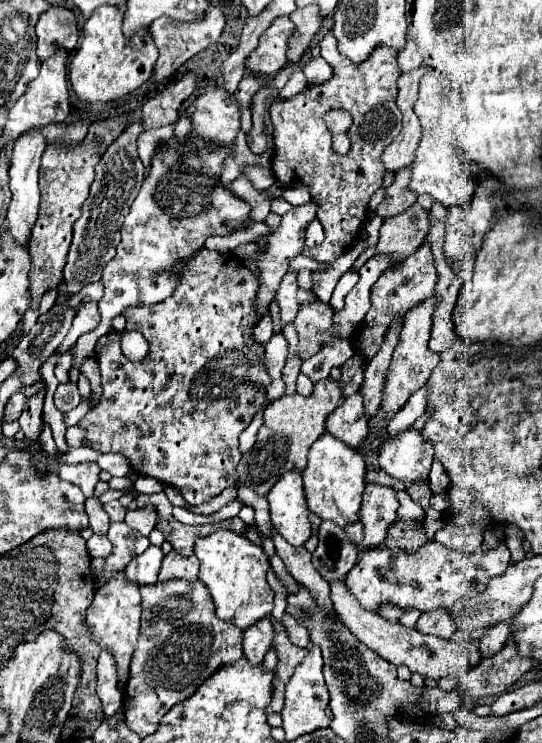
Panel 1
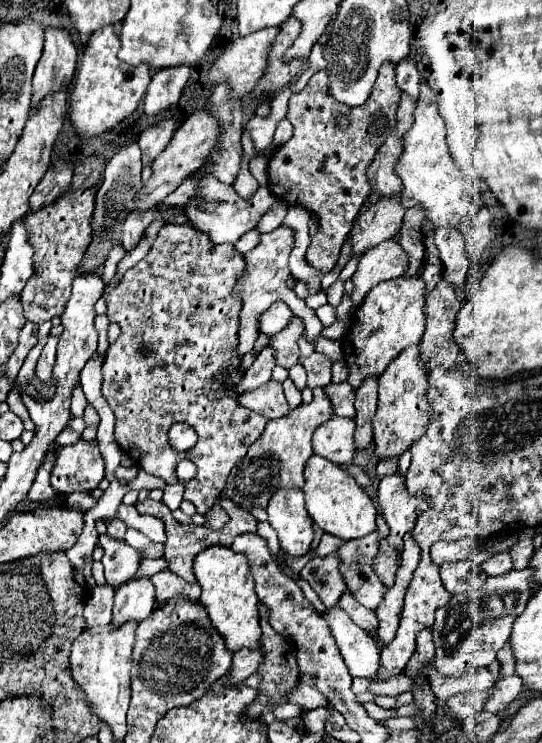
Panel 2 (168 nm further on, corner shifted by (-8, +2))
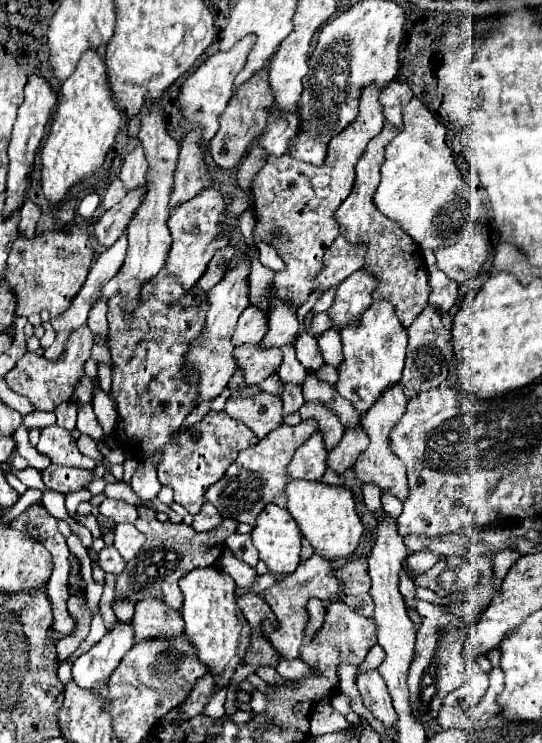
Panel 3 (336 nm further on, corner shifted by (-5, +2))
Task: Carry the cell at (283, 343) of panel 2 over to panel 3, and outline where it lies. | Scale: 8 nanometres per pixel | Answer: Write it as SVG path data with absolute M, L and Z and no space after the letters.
M235 348L233 352L237 368L243 372L245 388L255 386L277 372L281 364L281 350L279 348Z

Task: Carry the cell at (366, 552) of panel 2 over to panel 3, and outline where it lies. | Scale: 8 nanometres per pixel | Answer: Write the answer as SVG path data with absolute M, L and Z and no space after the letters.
M311 556L309 560L301 562L299 568L285 576L283 580L279 580L275 586L267 588L263 592L263 600L271 606L271 610L275 612L277 620L279 620L279 630L271 630L267 632L269 634L269 640L271 644L275 646L275 650L285 656L287 660L293 660L297 658L297 652L299 652L299 646L303 644L303 628L309 620L309 614L307 614L307 600L309 598L331 598L331 596L337 596L339 592L339 584L337 584L337 578L335 578L335 570L329 568L331 562L327 560L321 560L321 556Z

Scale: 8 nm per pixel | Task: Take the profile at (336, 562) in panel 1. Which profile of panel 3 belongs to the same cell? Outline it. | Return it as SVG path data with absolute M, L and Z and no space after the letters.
M313 598L313 600L309 600L309 622L307 622L307 626L305 626L305 630L303 630L303 636L305 638L313 638L315 636L315 632L321 628L321 624L323 624L323 616L325 616L325 604L321 602L321 600L317 600L317 598Z

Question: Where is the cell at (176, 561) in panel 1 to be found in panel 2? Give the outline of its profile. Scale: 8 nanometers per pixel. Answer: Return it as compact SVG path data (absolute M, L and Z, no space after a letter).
M162 570L158 574L152 576L152 582L156 584L156 600L158 604L164 604L168 598L176 596L176 594L184 594L190 600L198 600L200 598L200 584L198 582L186 582L180 576L176 576L170 570Z

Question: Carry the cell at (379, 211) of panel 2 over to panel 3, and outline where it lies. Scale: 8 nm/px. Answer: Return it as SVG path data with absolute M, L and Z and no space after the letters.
M339 236L325 252L323 270L317 272L311 292L323 294L329 288L339 286L355 270L361 270L361 252L365 252L365 248L357 248L357 252L353 252L353 248L349 248L349 244Z

